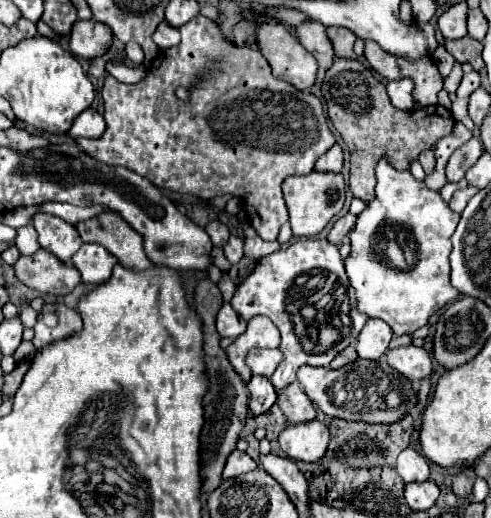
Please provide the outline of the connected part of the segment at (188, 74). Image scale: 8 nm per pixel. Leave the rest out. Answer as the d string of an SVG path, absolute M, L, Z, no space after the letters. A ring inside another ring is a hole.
M196 16L194 20L190 20L184 26L180 26L180 34L182 34L180 44L178 46L172 46L168 50L162 50L156 56L156 60L150 64L148 76L142 82L138 82L138 84L122 84L114 76L106 76L104 78L102 100L104 100L104 108L106 108L108 128L106 128L106 132L98 140L86 140L86 138L82 138L82 140L76 140L76 142L78 142L78 146L82 150L86 150L88 154L92 154L100 162L106 162L106 164L112 164L112 166L118 166L118 164L120 166L126 166L132 172L136 172L140 176L146 176L150 182L154 182L162 190L182 192L182 194L194 194L194 196L200 196L200 198L214 198L214 196L222 196L222 194L232 194L232 196L236 196L236 198L242 200L248 220L252 227L256 228L256 232L260 234L260 238L264 238L264 240L276 240L280 226L288 222L288 210L286 210L286 204L284 204L284 198L282 198L282 192L280 192L282 180L286 176L290 176L290 174L308 174L308 172L312 172L314 162L324 152L328 152L334 146L334 142L336 142L334 134L330 132L330 126L326 124L326 118L324 118L324 112L322 112L322 104L320 104L320 100L312 92L308 92L308 90L306 92L304 90L294 90L294 86L290 86L288 82L282 82L282 80L274 78L272 72L270 72L270 66L268 66L266 58L260 52L250 50L250 48L238 48L238 46L228 44L222 38L222 32L220 32L220 28L218 28L218 24L214 20L208 20L204 16ZM178 86L184 86L184 88L194 86L190 90L190 96L192 96L190 102L180 102L174 96L174 90Z

